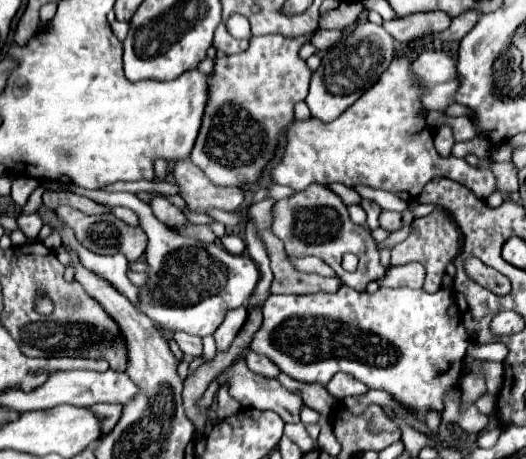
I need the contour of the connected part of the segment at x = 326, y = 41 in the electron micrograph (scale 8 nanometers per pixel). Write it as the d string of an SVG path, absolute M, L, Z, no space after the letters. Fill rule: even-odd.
M316 30L312 34L312 38L310 38L310 44L314 44L318 50L328 50L338 40L340 40L340 32L338 30Z

